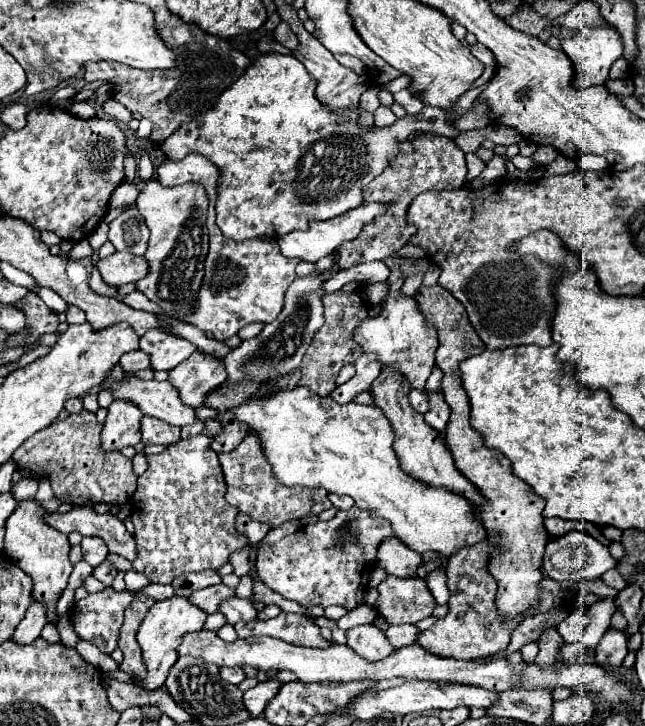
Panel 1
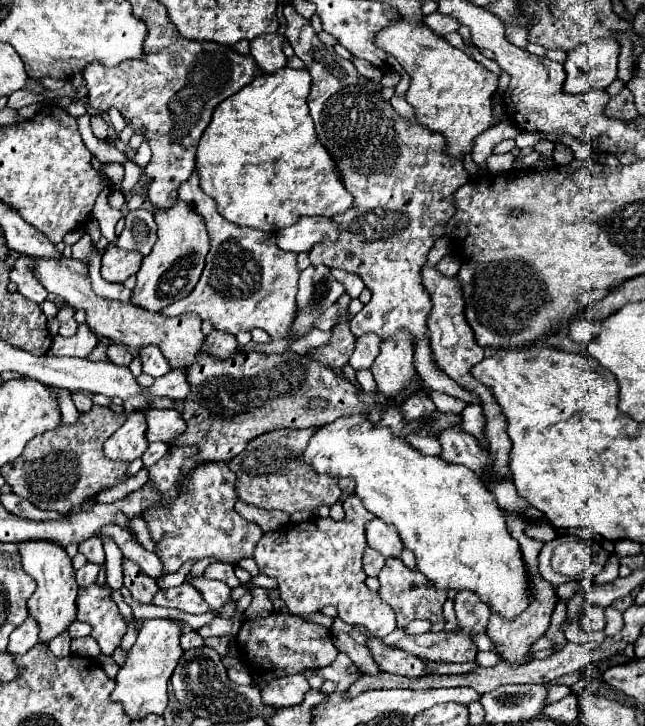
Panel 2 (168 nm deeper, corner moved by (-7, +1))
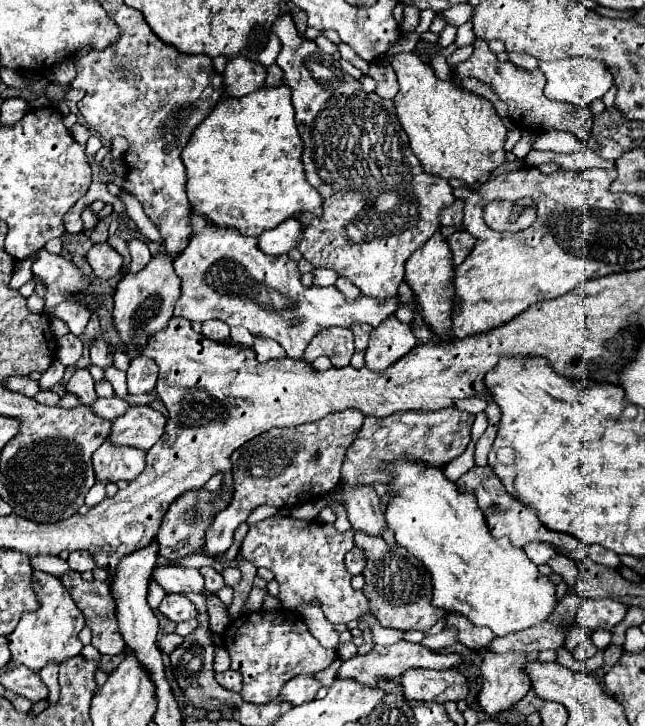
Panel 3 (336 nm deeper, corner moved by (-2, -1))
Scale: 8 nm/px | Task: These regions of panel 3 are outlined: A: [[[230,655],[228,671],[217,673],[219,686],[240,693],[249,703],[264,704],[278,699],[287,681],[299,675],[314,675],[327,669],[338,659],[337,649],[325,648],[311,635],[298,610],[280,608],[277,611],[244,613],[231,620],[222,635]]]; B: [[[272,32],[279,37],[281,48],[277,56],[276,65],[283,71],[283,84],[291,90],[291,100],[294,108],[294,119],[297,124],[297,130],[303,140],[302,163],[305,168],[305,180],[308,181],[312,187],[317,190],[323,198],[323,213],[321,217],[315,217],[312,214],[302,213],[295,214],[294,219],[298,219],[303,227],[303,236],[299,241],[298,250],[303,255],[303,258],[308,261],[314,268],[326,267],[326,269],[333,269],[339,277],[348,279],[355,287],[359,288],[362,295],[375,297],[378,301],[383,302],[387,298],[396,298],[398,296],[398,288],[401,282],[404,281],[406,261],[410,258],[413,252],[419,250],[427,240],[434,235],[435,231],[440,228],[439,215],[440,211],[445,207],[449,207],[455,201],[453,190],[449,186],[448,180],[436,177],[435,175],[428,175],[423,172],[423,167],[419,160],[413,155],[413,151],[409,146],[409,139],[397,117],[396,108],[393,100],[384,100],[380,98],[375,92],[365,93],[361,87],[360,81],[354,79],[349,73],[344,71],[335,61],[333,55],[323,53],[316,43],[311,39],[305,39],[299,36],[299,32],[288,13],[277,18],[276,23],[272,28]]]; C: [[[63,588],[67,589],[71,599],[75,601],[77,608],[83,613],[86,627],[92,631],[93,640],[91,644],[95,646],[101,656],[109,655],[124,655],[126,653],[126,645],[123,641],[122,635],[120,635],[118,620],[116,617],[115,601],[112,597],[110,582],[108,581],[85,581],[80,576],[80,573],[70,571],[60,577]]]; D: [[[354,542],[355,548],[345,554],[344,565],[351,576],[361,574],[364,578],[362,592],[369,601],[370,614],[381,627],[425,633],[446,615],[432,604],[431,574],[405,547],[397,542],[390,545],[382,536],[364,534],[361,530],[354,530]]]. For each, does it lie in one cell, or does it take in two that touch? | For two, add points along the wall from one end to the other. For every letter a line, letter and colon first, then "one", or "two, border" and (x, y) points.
A: two, border (231, 669), (236, 670), (241, 678), (240, 692)
B: one
C: one
D: two, border (355, 546), (364, 553), (364, 566), (361, 573)

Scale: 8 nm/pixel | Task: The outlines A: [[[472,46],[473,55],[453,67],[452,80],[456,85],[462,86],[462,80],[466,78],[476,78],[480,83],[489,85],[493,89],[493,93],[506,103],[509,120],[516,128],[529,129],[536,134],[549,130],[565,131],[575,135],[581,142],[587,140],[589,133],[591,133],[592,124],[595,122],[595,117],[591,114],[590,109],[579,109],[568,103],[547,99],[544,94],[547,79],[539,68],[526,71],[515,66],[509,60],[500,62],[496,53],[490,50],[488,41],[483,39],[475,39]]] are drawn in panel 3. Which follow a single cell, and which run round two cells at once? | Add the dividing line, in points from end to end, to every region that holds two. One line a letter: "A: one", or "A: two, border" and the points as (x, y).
A: one

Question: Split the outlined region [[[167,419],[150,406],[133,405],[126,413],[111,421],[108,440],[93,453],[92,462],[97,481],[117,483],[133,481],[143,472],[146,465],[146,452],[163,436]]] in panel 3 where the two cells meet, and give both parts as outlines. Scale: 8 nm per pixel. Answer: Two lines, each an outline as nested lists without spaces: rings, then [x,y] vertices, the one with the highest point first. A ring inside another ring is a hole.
[[[133,405],[128,408],[126,413],[111,421],[108,441],[113,445],[134,447],[147,452],[163,436],[166,424],[166,417],[159,411],[155,411],[150,406]]]
[[[107,440],[93,453],[92,462],[97,481],[107,484],[130,482],[143,472],[146,452],[134,447],[113,445]]]

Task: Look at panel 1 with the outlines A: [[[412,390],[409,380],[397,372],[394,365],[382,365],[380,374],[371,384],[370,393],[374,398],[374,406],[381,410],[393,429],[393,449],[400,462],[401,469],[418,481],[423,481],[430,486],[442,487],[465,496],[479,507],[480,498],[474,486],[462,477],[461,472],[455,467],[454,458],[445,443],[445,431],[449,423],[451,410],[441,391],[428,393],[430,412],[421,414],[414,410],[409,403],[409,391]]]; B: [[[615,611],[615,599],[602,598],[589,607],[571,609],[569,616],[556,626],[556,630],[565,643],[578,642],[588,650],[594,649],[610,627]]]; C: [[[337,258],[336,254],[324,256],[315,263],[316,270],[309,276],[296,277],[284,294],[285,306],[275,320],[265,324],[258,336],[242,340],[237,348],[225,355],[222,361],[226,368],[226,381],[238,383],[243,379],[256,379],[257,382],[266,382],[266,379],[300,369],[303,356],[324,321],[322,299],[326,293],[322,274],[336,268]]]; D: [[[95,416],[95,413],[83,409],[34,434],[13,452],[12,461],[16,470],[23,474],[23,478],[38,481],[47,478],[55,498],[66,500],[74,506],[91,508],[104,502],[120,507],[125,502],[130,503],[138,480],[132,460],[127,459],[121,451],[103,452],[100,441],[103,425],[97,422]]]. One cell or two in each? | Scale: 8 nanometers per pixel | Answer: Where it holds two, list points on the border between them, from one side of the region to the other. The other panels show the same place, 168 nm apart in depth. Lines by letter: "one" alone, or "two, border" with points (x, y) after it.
A: two, border (424, 415), (424, 419), (443, 437)
B: two, border (583, 609), (587, 617), (587, 623), (581, 636), (581, 642)
C: one
D: one

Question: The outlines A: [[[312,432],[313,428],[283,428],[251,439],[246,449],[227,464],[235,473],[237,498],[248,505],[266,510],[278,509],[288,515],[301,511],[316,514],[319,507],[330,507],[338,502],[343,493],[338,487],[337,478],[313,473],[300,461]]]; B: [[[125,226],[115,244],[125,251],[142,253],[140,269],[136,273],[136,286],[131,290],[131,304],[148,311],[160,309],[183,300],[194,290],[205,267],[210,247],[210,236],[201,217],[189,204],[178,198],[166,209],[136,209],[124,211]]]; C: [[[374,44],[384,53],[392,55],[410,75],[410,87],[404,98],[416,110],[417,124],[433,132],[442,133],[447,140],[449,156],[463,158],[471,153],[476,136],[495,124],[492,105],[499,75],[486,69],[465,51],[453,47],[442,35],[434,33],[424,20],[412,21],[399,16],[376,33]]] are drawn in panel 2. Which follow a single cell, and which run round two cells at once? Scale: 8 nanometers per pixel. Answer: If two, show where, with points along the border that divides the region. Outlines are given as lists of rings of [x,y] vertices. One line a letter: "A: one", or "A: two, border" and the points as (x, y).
A: one
B: two, border (153, 213), (156, 224), (156, 240), (148, 254), (143, 256)
C: one

